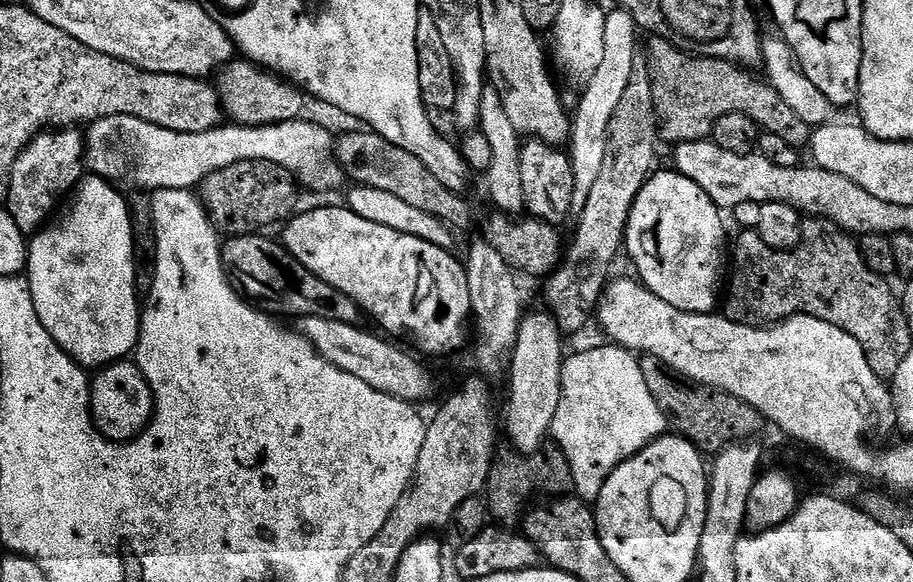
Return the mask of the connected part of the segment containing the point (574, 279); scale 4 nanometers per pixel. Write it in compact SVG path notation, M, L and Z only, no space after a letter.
M636 74L610 119L602 170L599 171L594 186L590 188L586 204L578 212L580 221L576 224L572 248L576 252L588 252L588 268L575 268L574 265L565 263L543 281L547 311L555 317L565 333L578 331L587 322L588 311L592 307L593 311L605 295L608 260L615 258L616 251L621 251L628 214L637 194L648 183L657 167L656 144L658 145L658 129L652 101L652 84L647 75Z

